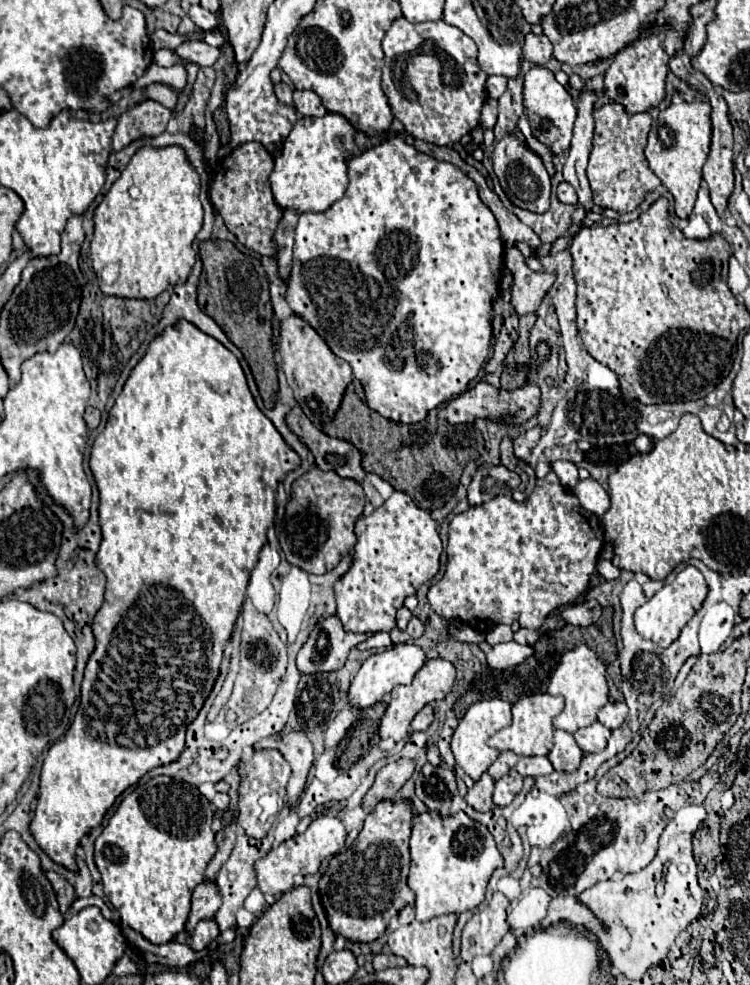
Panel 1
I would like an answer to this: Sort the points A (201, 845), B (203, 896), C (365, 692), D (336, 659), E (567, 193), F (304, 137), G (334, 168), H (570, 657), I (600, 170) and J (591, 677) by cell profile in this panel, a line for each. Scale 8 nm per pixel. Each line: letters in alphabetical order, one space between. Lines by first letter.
A
B
C
D
E
F G
H J
I

